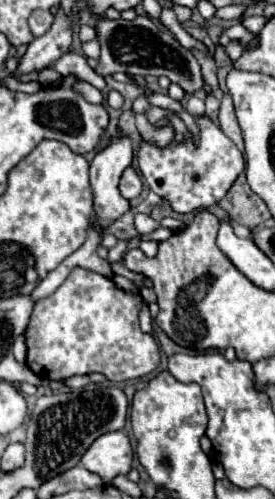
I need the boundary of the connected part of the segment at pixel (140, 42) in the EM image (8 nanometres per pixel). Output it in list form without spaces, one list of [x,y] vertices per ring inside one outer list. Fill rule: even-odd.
[[[99,16],[95,30],[101,46],[99,66],[95,70],[101,76],[111,76],[115,72],[125,72],[129,76],[167,76],[187,94],[203,90],[205,80],[201,76],[197,58],[189,50],[181,48],[175,36],[149,16],[135,16],[135,20],[109,20],[105,16]]]

